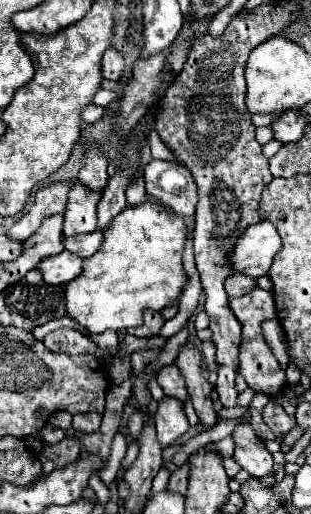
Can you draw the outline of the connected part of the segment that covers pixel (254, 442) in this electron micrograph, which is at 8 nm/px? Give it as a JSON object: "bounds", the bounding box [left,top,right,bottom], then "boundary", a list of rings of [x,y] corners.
{"bounds":[231,424,273,478],"boundary":[[[239,424],[235,426],[233,434],[231,434],[233,442],[235,442],[235,452],[233,452],[233,460],[247,470],[251,476],[261,478],[265,474],[271,472],[273,456],[269,454],[269,450],[265,448],[263,442],[257,440],[255,432],[251,426],[247,424]]]}

